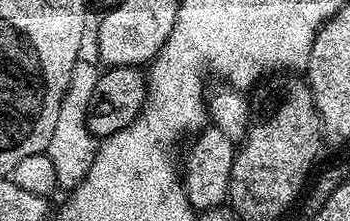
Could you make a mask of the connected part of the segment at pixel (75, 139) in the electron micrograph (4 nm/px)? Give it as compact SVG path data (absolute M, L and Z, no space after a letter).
M88 57L78 59L75 69L71 69L71 85L67 85L63 105L59 105L59 117L55 120L55 130L51 132L51 141L47 148L47 154L55 165L58 188L61 189L78 187L85 180L87 169L91 169L91 163L95 161L99 146L91 129L87 129L87 105L91 105L91 93L95 93L95 81L99 81L101 76L98 64L90 59Z

